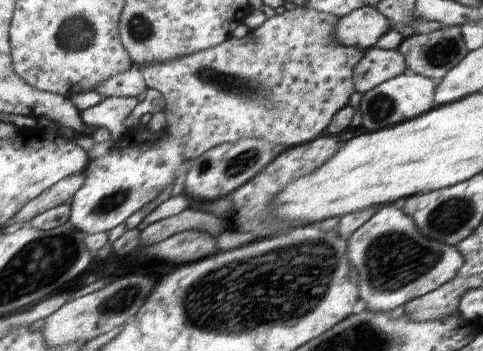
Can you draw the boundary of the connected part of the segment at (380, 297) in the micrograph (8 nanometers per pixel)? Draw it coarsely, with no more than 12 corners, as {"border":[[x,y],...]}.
{"border":[[389,203],[347,241],[361,298],[390,312],[465,258]]}

